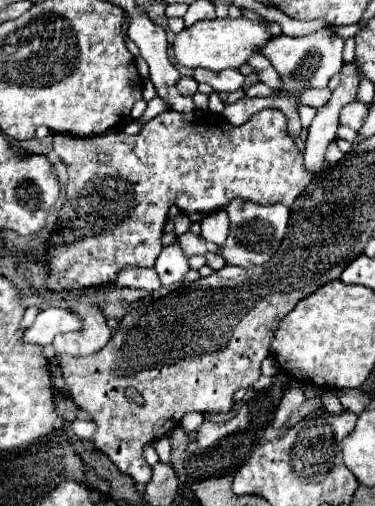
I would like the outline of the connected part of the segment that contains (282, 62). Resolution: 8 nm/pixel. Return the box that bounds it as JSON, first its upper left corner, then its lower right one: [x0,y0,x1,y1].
[222,28,344,138]

